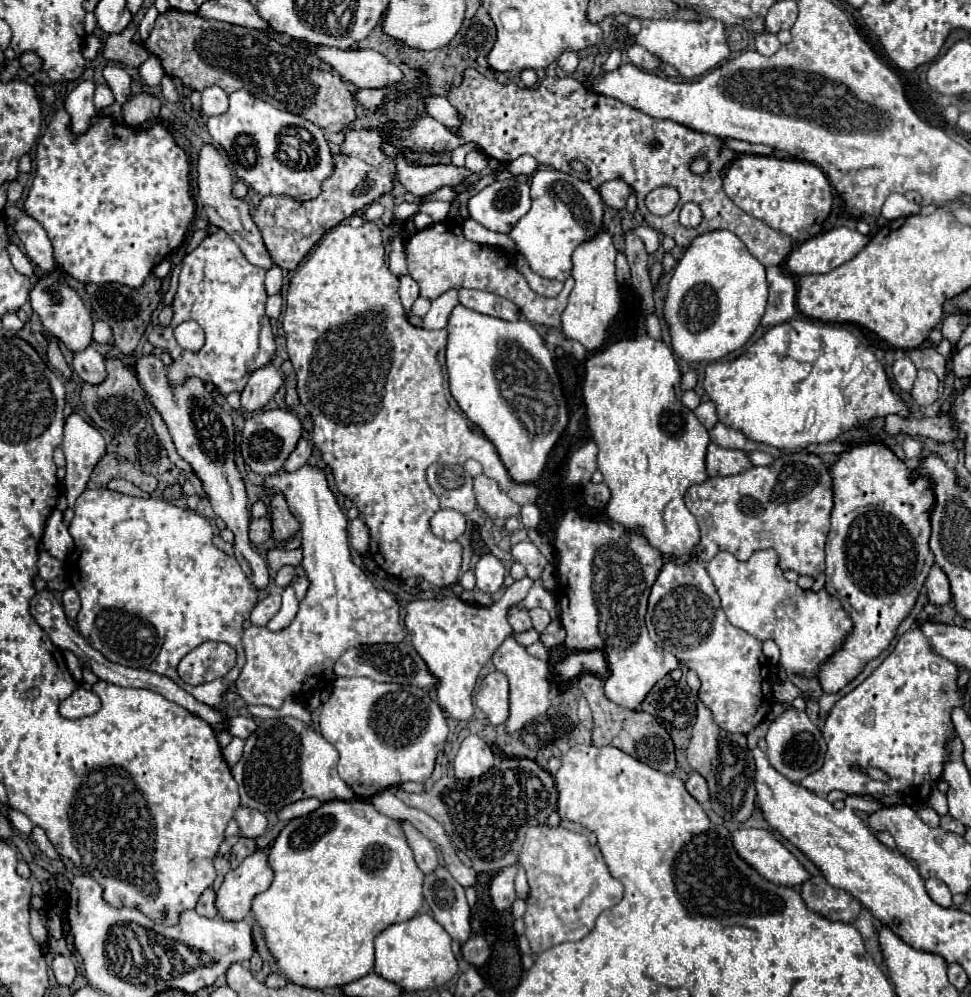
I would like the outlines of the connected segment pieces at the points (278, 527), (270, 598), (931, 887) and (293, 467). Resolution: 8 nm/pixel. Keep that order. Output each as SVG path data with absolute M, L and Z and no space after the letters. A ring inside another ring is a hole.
M282 493L272 497L270 503L270 517L272 517L272 541L274 545L282 545L288 541L288 537L296 535L300 531L298 519L288 511L286 499Z
M266 595L262 601L258 601L250 613L252 625L266 625L276 611L280 609L280 595Z
M928 879L926 881L926 891L930 895L930 899L934 903L938 903L940 907L952 907L952 893L948 889L948 885L940 879Z
M300 439L300 443L296 445L294 453L288 457L288 461L284 463L284 471L286 473L292 473L292 471L298 471L300 467L304 467L308 463L312 455L312 445L306 441L306 439Z

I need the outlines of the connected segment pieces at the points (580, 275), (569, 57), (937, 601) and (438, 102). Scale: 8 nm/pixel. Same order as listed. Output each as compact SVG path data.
M608 231L598 233L594 239L590 239L588 243L582 243L574 251L572 277L576 285L562 313L562 333L566 339L580 341L588 351L596 351L608 341L610 327L620 309L620 291L614 277L614 259L616 259L616 247Z
M572 51L562 53L560 59L558 59L558 67L560 67L562 71L566 71L566 73L572 73L572 71L578 67L578 55L572 53Z
M934 565L930 569L930 575L926 579L926 593L928 593L928 601L934 603L934 605L946 605L950 599L952 599L952 593L950 593L950 581L946 577L946 573Z
M426 97L426 109L428 115L440 121L448 131L460 133L460 123L462 123L460 113L456 111L456 107L450 105L446 97Z

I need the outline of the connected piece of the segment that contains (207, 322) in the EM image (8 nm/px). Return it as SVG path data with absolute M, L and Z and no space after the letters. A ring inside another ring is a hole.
M216 231L216 233L210 233L194 251L190 251L188 255L184 255L182 259L182 271L180 271L180 283L178 283L178 291L174 295L174 301L172 301L172 309L174 309L174 317L172 317L172 325L170 327L154 327L152 333L148 335L148 341L158 347L158 349L164 349L170 353L172 357L172 365L166 367L166 373L168 373L168 381L172 385L180 385L184 383L186 379L190 377L196 377L204 383L212 383L216 387L216 391L220 395L230 395L232 391L242 391L246 387L246 381L252 373L252 363L260 351L260 329L262 329L262 319L264 319L264 305L266 305L266 299L268 299L268 293L266 293L266 287L264 287L264 269L248 263L248 259L242 255L240 247L232 241L232 237L226 233L226 231ZM182 321L196 321L204 333L206 333L206 345L198 351L198 353L192 353L192 351L184 351L176 339L174 339L174 333L172 329L176 325L180 325Z

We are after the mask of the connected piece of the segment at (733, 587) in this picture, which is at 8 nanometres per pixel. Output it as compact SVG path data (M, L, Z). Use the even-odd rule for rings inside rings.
M774 549L754 551L748 561L738 561L732 553L722 551L708 561L706 571L718 589L730 623L760 641L772 639L780 647L780 667L786 673L806 679L818 677L820 665L842 647L852 631L848 611L826 589L800 589L794 581L784 579Z

